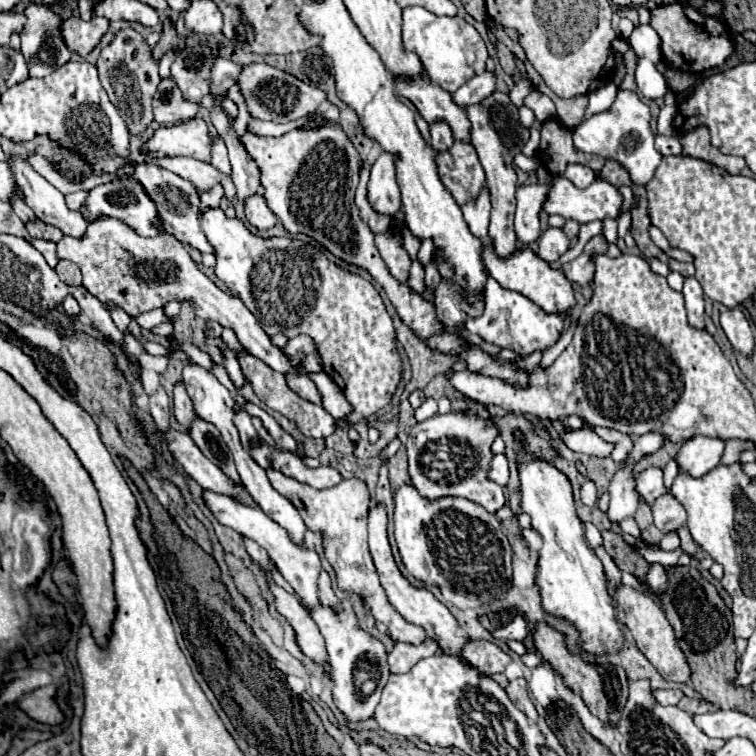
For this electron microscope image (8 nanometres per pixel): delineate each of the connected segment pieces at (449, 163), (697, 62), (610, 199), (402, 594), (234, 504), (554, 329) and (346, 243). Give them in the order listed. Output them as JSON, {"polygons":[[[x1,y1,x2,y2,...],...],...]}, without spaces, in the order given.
{"polygons":[[[456,141,450,151,436,155,436,163,442,183,458,205,478,197,484,185,484,171,472,145]],[[682,3,660,5,660,7,652,9,650,25,656,29,656,33,662,39,662,55,666,57,666,63,670,67,676,67,682,71,700,73,710,67,722,65,734,51,728,29,722,21,718,21,714,17,706,17]],[[554,177,542,211,546,211,548,215,558,213,578,223,588,223,594,219,602,221,606,217,618,219,620,205,622,195,618,193,618,189,600,177,586,189,574,187,564,177]],[[376,505,370,515,368,515,368,545,370,545,370,553,372,553,372,559,374,559,374,565,378,569,378,575,380,575,380,583,388,595,388,601,390,605,412,625,418,625,426,631,426,635,430,639,434,639,438,643,438,647,446,653,446,655,452,655,452,657,458,657,462,663,468,663,464,657,462,657,462,649,466,647,466,643,470,641,466,635,460,635,460,625,458,621,454,619,454,615,448,611,446,605,442,605,428,589,418,589,418,587,412,587,400,573,400,569,396,567,396,561,392,557,392,549,390,549,390,543,388,543,388,537,386,537,386,509,384,505]],[[202,489,202,497,204,497,206,507,212,511,212,515,216,517,216,521,220,525,226,525,226,527,238,531,240,535,256,541,260,547,264,547,268,551,270,559,276,563,276,567,282,573,282,577,290,583,290,587,298,593,298,597,302,599,302,603,306,607,318,607,320,605,318,587,316,587,316,581,318,581,318,575,320,575,320,559,318,559,316,551,294,545,290,541,288,533,282,527,278,527,278,523,268,519,258,505,256,507,254,505,246,505,246,503,240,503,238,499,234,499,234,497,218,495,218,493,206,491,206,489]],[[488,275,486,309,484,309,482,317,476,317,476,319,468,321,466,329,470,329,472,333,478,333,488,343,494,343,498,347,512,349,514,353,526,355,526,353,532,353,532,351,546,351,546,349,550,349,560,339,562,323,564,323,562,315,546,315,528,297,500,287]],[[332,123,318,129,292,129,282,137,258,137,246,133,242,139,248,155,256,161,260,169,260,183,266,189,264,199,272,213,282,221,284,229,290,233,304,233,318,243,322,243,330,253,346,263,364,267,386,291,392,305,396,307,400,319,428,341,430,347,444,353,460,353,468,363,470,371,492,375,504,379,516,387,524,387,528,373,518,373,510,361,494,359,492,355,466,347,454,333,444,333,442,323,436,317,436,309,422,295,412,293,404,283,398,283,386,269,378,249,374,247,374,233,360,219,358,207,354,205,354,191,358,185,360,157,340,125]]]}

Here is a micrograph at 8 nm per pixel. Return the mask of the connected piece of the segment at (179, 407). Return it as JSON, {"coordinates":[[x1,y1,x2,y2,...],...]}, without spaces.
{"coordinates":[[178,383,174,387,174,415,176,415,176,421,182,427,186,427,186,429,190,429,190,423,198,417,196,411,194,411,192,399,188,397,188,393,186,393,186,389,184,389,182,383]]}

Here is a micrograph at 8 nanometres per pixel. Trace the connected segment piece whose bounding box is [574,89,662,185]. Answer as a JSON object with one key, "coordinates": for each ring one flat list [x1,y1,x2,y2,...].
{"coordinates":[[620,89,618,97,610,109,584,119,574,129,574,145,576,145,576,149,580,149,584,153,592,153,602,159,618,161,622,167,626,167,632,183,636,183,636,185,646,185,662,161,662,155,654,147,650,109,648,109,648,105,644,105,640,101,640,97,634,91]]}

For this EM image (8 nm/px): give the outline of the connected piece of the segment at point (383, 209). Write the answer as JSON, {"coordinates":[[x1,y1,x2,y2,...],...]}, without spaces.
{"coordinates":[[382,153,372,165,368,181,368,201,380,215,394,217,400,209,400,187,396,183,394,155]]}

